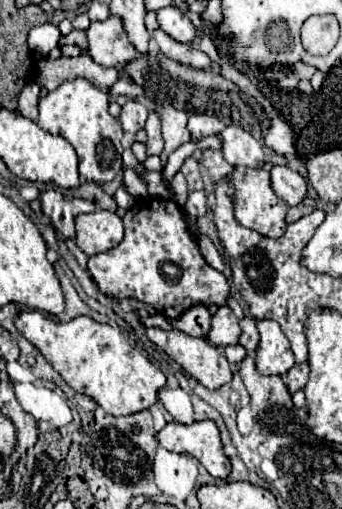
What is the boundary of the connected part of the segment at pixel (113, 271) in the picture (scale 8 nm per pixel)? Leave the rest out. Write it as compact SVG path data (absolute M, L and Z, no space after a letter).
M141 199L125 213L123 225L125 237L115 249L89 257L89 273L101 293L117 299L139 299L169 319L199 303L225 305L227 279L203 259L179 205L171 199Z

